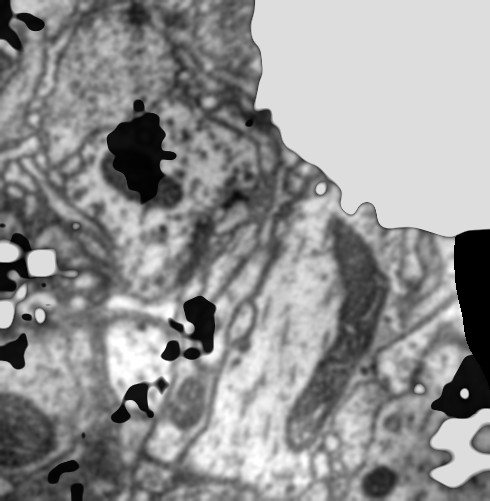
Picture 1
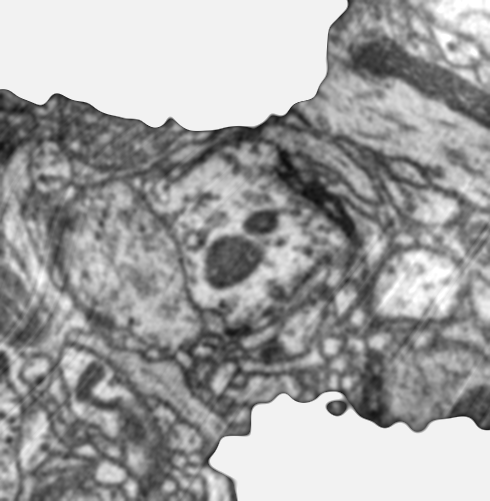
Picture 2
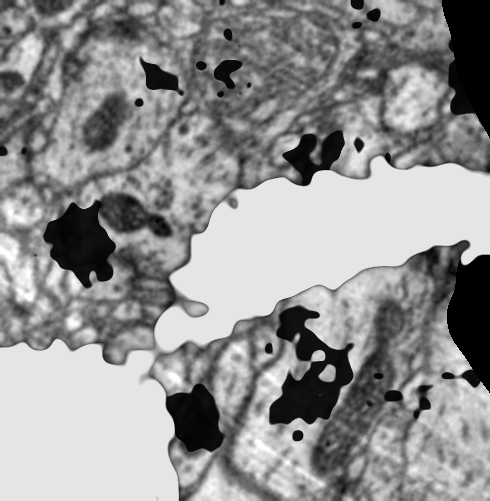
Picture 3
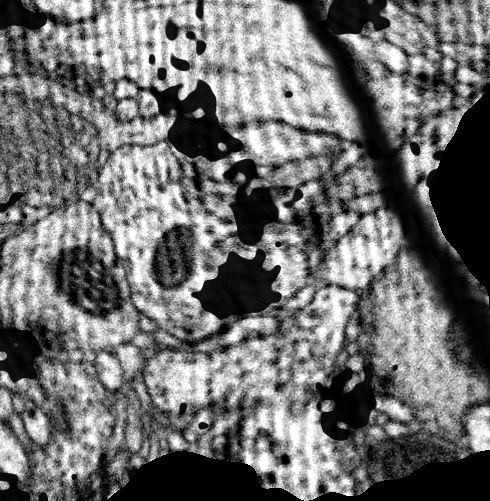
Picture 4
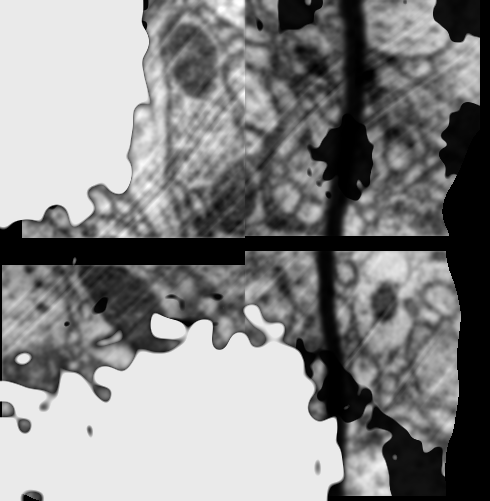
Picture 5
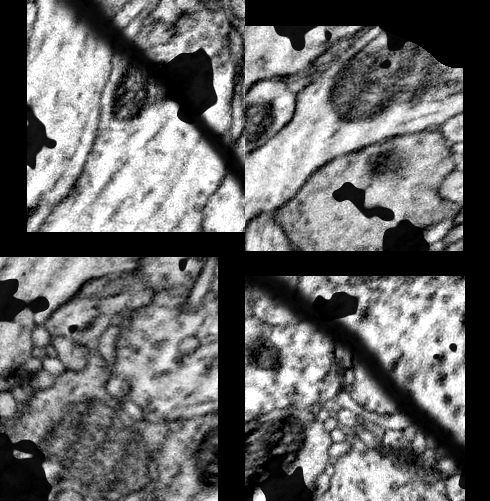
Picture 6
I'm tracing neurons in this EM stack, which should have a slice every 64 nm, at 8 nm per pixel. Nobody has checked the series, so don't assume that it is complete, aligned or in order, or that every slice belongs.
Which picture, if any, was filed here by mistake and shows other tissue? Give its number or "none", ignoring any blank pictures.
5

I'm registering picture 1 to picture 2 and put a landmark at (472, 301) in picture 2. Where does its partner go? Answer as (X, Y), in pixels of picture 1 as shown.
(135, 414)

